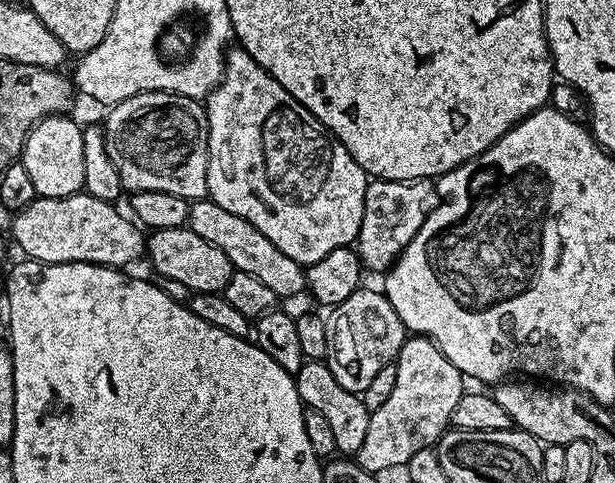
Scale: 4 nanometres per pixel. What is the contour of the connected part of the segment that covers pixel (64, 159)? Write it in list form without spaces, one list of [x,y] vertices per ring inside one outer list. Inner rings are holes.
[[[55,115],[38,121],[30,128],[22,143],[20,164],[28,170],[32,183],[36,187],[38,197],[71,197],[73,193],[81,193],[87,188],[86,156],[84,155],[83,126],[77,125],[70,115]]]

